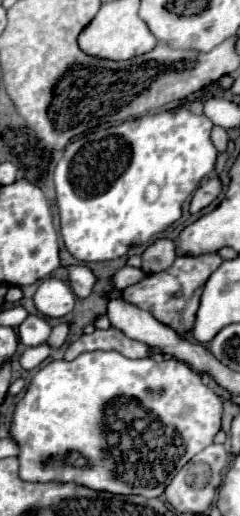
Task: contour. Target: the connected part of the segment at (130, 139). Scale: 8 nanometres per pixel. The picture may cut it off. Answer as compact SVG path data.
M188 109L164 111L128 119L116 127L88 133L72 141L54 171L60 231L66 249L78 261L112 261L124 257L132 245L148 243L182 217L182 203L214 169L218 151L210 139L214 123Z

